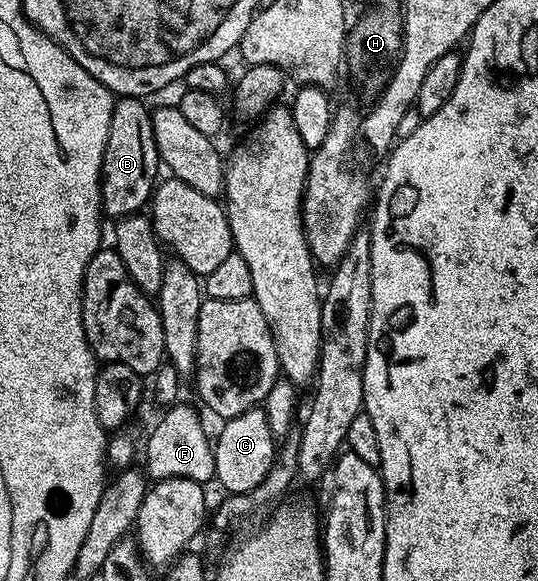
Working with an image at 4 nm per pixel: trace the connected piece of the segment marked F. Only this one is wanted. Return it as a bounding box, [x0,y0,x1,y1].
[143,402,215,485]

